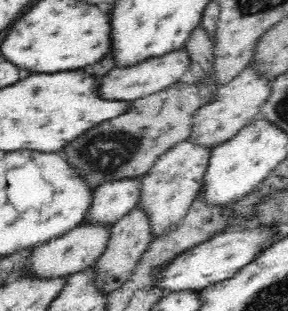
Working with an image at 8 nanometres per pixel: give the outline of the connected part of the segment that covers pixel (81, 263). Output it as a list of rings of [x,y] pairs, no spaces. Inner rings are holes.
[[[82,223],[69,232],[55,237],[42,245],[39,244],[29,252],[30,263],[22,274],[31,279],[54,279],[55,277],[65,277],[88,270],[105,252],[107,240],[109,240],[109,227],[101,225],[87,225]]]

